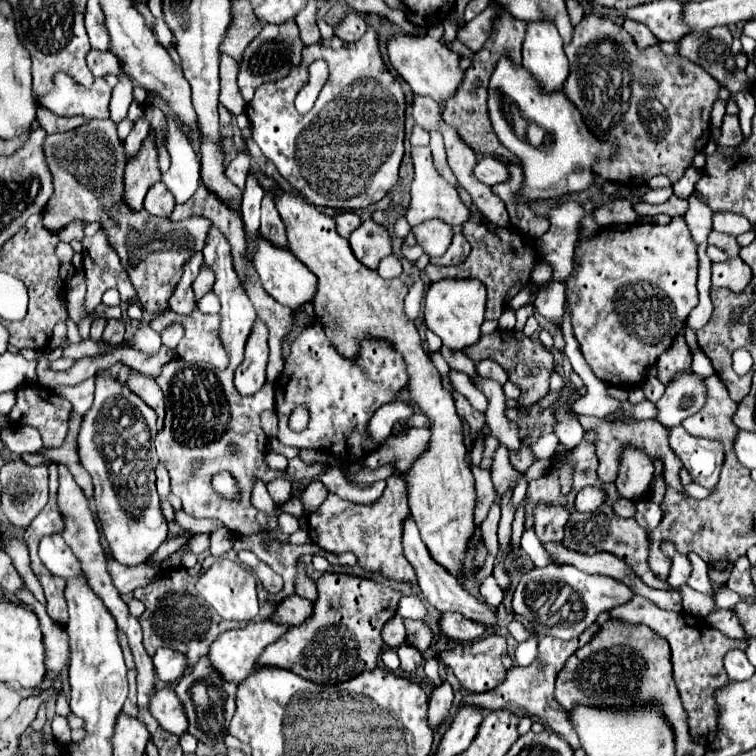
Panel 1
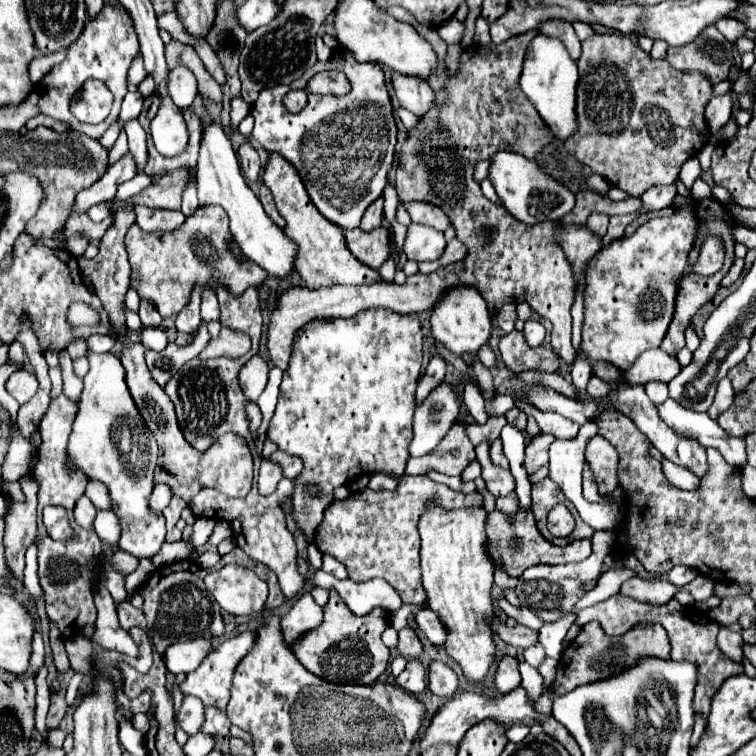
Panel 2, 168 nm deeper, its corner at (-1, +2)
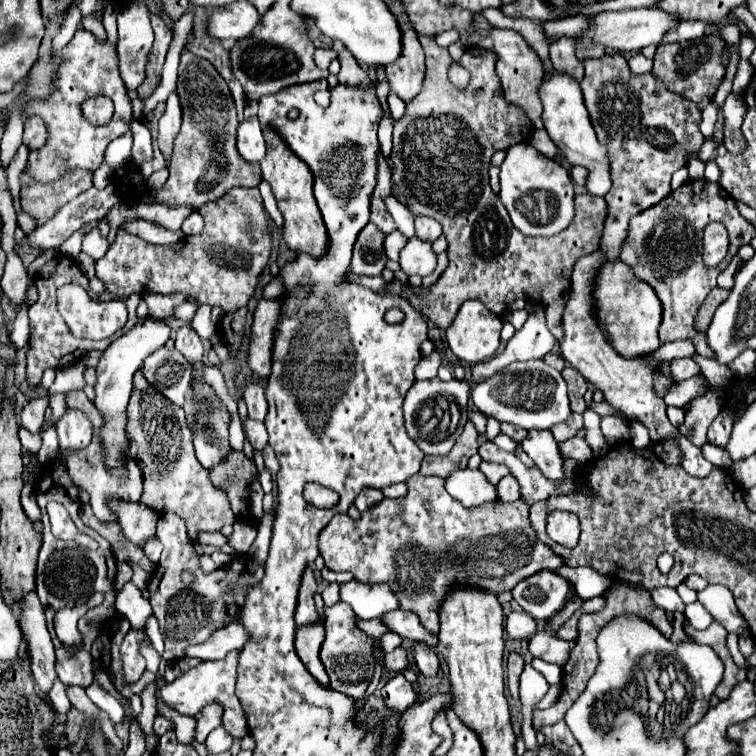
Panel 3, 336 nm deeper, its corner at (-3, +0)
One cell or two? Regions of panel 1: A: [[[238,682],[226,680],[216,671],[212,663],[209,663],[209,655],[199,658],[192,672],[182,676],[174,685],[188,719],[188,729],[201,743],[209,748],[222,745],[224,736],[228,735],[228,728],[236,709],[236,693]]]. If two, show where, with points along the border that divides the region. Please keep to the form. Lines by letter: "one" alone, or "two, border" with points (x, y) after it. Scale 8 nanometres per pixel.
A: one

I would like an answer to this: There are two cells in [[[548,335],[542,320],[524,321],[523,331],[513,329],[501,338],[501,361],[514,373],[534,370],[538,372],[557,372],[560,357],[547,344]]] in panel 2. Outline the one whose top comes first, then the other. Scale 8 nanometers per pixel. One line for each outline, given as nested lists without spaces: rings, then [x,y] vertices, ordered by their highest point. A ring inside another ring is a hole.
[[[542,320],[524,321],[523,336],[530,348],[539,348],[548,342],[548,335]]]
[[[513,329],[511,333],[501,338],[498,345],[504,366],[516,374],[528,370],[545,373],[559,370],[560,357],[554,353],[552,347],[549,344],[544,344],[539,348],[530,348],[525,343],[522,331]]]

